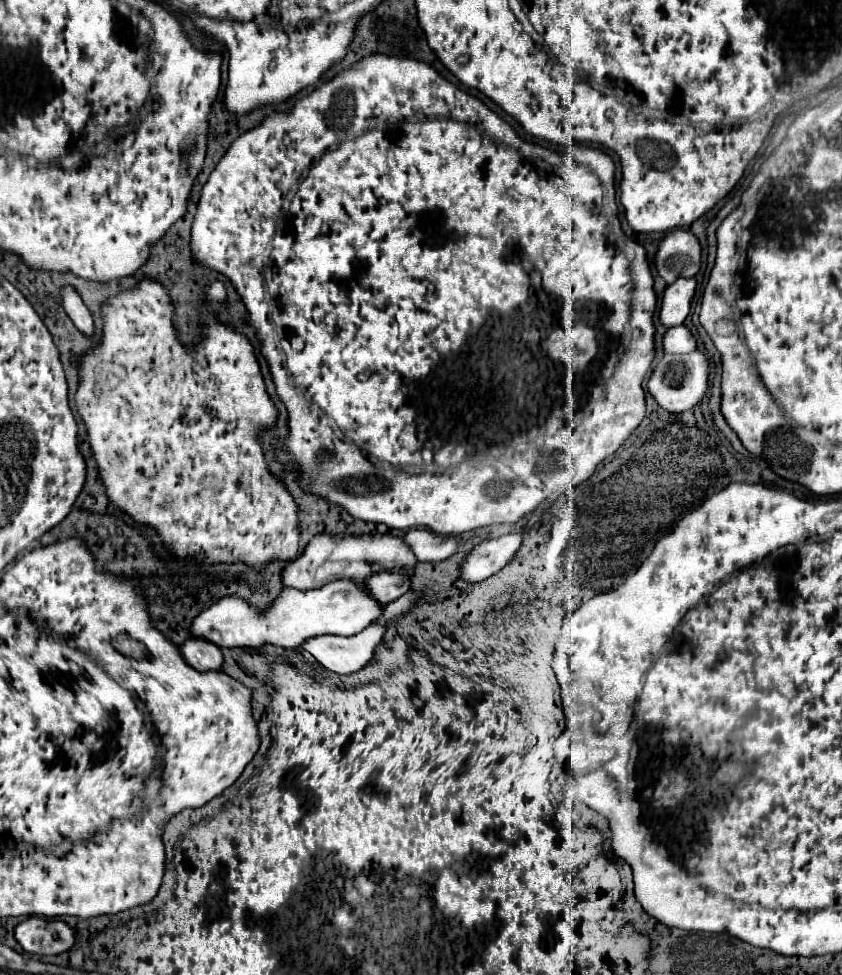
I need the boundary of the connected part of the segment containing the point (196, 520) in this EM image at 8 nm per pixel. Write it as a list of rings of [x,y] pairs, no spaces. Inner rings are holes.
[[[145,278],[135,290],[121,292],[115,298],[111,298],[111,302],[107,302],[107,306],[103,306],[103,322],[105,322],[103,324],[103,344],[95,346],[95,350],[87,352],[81,358],[81,382],[79,382],[79,390],[75,394],[75,402],[77,402],[77,408],[79,408],[83,422],[87,426],[87,436],[89,436],[91,448],[97,456],[99,472],[101,472],[109,500],[115,506],[123,508],[127,514],[131,514],[137,522],[153,526],[159,532],[159,536],[163,538],[163,542],[167,544],[167,548],[171,548],[177,558],[199,560],[199,562],[243,560],[249,566],[261,566],[261,564],[275,560],[275,558],[293,560],[299,554],[299,508],[297,508],[295,500],[291,498],[291,494],[267,470],[267,464],[263,462],[263,452],[261,452],[261,446],[259,446],[259,440],[257,440],[259,428],[267,428],[267,426],[275,424],[277,410],[267,396],[257,358],[253,354],[253,346],[235,328],[219,324],[213,318],[213,314],[217,312],[217,308],[225,300],[225,288],[219,280],[215,280],[209,286],[209,296],[211,296],[209,298],[211,306],[203,308],[203,314],[207,316],[207,324],[201,330],[203,340],[195,348],[189,348],[189,350],[183,348],[177,340],[177,330],[171,322],[173,320],[173,306],[171,306],[171,300],[167,298],[167,290],[163,286],[159,286],[159,282],[151,282],[151,280]]]

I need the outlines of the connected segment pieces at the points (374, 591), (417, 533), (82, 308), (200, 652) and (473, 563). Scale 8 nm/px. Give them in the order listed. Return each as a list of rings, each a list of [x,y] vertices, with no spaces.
[[[379,572],[367,578],[365,590],[371,598],[375,598],[381,606],[387,606],[389,602],[397,600],[411,588],[411,580],[405,574],[393,574],[393,572]]]
[[[409,530],[405,534],[407,544],[413,548],[419,562],[447,560],[459,550],[459,538],[455,536],[437,536],[429,530]]]
[[[65,288],[63,290],[63,308],[69,314],[69,318],[73,320],[73,324],[87,336],[91,338],[95,334],[93,328],[93,318],[87,310],[87,306],[83,304],[83,300],[79,298],[79,294],[73,288]]]
[[[191,636],[183,646],[181,652],[187,660],[187,664],[195,666],[197,670],[219,670],[223,664],[221,648],[213,642],[207,642],[205,638]]]
[[[523,532],[481,542],[463,564],[463,580],[481,582],[503,570],[523,546]]]

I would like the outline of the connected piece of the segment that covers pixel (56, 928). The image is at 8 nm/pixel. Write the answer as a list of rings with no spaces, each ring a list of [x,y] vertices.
[[[29,918],[15,928],[15,938],[29,954],[57,956],[75,946],[75,932],[63,920]]]

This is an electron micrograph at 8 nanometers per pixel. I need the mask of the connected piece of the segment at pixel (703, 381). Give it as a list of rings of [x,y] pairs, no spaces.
[[[703,352],[675,354],[675,356],[665,354],[665,358],[659,362],[647,384],[647,390],[651,392],[655,402],[673,414],[681,414],[697,406],[707,394],[707,388],[709,388],[709,360]]]

